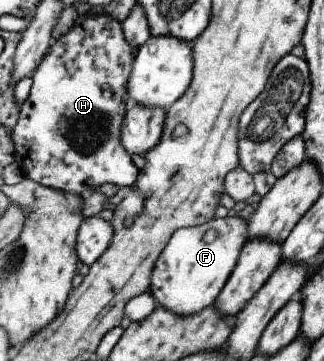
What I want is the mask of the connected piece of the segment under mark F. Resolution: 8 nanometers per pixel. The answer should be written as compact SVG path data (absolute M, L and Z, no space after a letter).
M237 216L213 217L203 224L177 229L153 263L149 291L156 305L189 316L214 303L246 240L247 223Z

